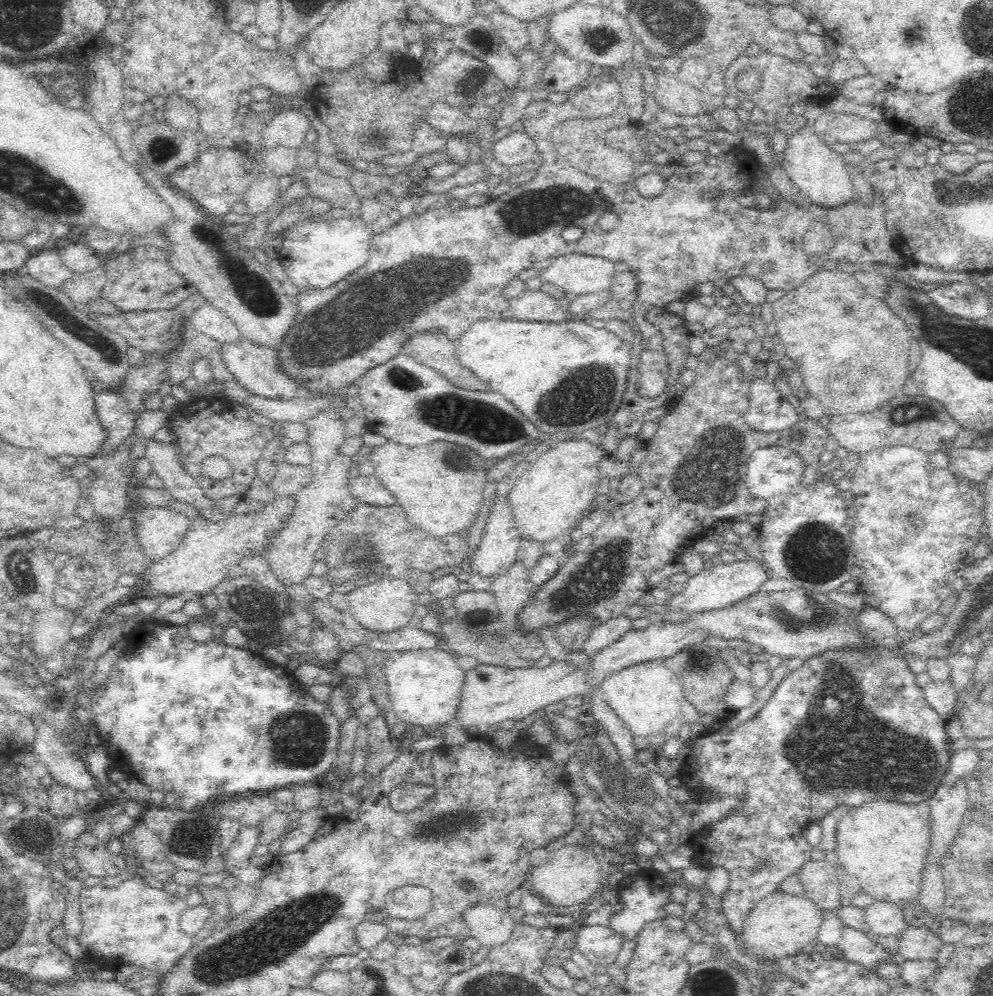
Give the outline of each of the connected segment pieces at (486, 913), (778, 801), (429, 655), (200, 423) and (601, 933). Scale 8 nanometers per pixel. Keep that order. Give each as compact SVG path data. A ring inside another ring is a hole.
M490 903L471 904L460 910L466 933L480 944L496 946L505 943L514 928L514 920L507 910L498 909Z
M865 605L862 610L856 611L853 616L853 624L855 624L855 636L861 640L861 647L846 647L846 650L826 650L826 652L822 652L818 656L812 656L812 658L804 660L800 668L786 674L786 678L778 684L778 688L766 700L766 704L764 704L760 712L756 713L756 716L750 718L750 720L740 722L733 729L726 728L722 730L720 728L710 734L704 733L700 738L695 738L689 745L692 756L698 762L698 770L694 772L694 778L683 777L681 779L681 784L686 786L688 792L708 791L708 793L720 793L720 798L724 795L734 794L740 796L739 801L742 801L736 803L738 808L734 813L720 819L719 822L704 832L703 837L696 838L691 842L697 864L706 865L708 868L722 865L730 873L730 882L721 900L722 922L728 923L730 930L736 934L737 938L739 938L741 926L753 906L756 906L762 898L770 896L772 892L778 891L782 882L788 876L798 874L802 865L810 859L810 854L814 848L806 841L803 835L803 830L807 825L822 820L826 814L829 814L834 809L832 806L836 806L840 802L844 802L848 806L858 806L860 802L864 802L864 798L876 798L876 794L888 794L888 798L904 798L906 802L920 802L920 800L928 798L936 790L938 782L941 782L944 776L947 777L946 770L949 765L950 754L947 751L949 738L945 732L946 723L928 705L922 688L916 682L916 676L912 674L912 670L908 667L907 660L905 660L904 634L898 630L898 627L888 615L870 605ZM884 684L892 684L899 690L899 694L891 700L880 702L880 700L876 700L876 696L880 698L880 695L876 694L876 692L880 692L880 688Z
M443 647L430 650L392 651L385 666L386 693L395 718L408 726L442 726L454 721L460 706L466 671L460 670L456 655Z
M204 396L196 398L189 405L172 413L168 424L172 434L176 434L178 446L186 453L183 468L202 487L204 495L217 502L219 499L236 495L242 500L249 490L251 483L258 476L257 464L265 457L265 448L273 440L273 431L255 425L250 419L238 418L230 403L219 398ZM216 455L226 458L232 463L233 474L224 482L208 481L200 472L201 462L205 456Z
M579 924L575 949L578 949L592 965L607 968L616 961L621 949L621 938L609 926Z

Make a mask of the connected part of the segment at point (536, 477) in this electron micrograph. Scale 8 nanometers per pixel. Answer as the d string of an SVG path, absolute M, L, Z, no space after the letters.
M586 440L554 442L548 452L540 454L538 462L528 472L514 476L508 484L514 484L508 492L508 504L512 508L513 525L519 538L548 542L576 524L590 502L598 500L600 489L595 488L594 482L603 477L598 464L608 456L599 446L592 446Z

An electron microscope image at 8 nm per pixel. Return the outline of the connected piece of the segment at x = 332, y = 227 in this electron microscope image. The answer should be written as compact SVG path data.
M348 215L342 218L303 216L286 226L283 233L280 236L282 248L276 258L284 267L289 282L302 290L306 287L332 286L332 282L340 282L344 274L362 266L368 258L372 238L370 225Z

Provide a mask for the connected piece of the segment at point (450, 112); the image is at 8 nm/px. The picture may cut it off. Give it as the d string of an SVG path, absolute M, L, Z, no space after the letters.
M434 102L428 114L426 122L440 132L448 132L451 136L467 131L476 131L479 121L468 117L466 112L458 110L457 107L445 104L445 102Z

